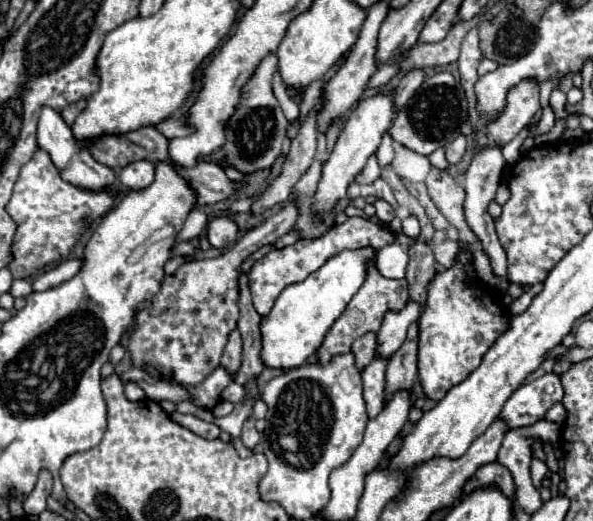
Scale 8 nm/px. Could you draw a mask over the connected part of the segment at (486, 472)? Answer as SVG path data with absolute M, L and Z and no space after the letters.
M493 462L493 464L487 464L487 466L481 466L475 476L465 484L463 492L471 492L479 486L489 486L489 484L495 484L503 490L503 494L507 494L509 498L515 498L515 484L513 484L513 478L511 478L511 472L501 466L499 462Z

